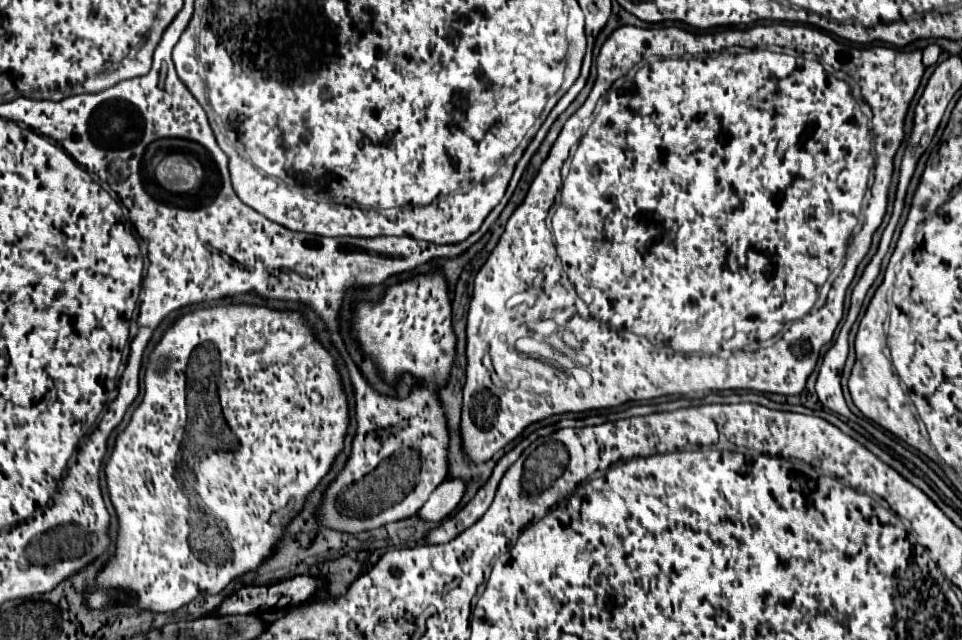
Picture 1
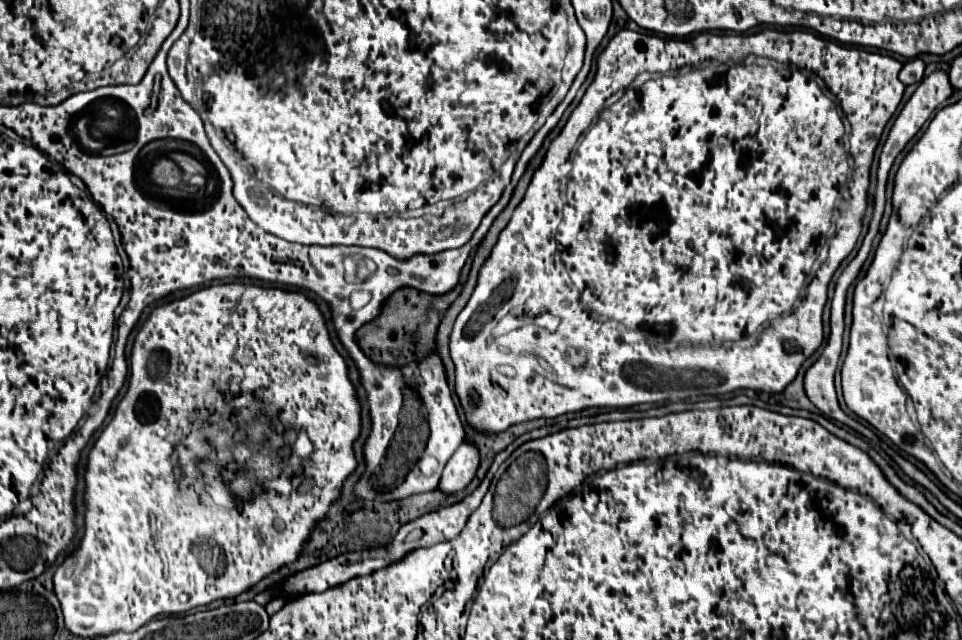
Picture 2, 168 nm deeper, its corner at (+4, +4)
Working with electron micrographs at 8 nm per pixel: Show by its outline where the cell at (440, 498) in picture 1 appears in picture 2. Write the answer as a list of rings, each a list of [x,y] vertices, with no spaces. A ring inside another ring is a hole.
[[[463,442],[459,450],[453,454],[451,462],[445,466],[443,478],[439,482],[439,490],[445,496],[465,490],[467,484],[473,480],[477,466],[479,466],[479,452],[469,442]]]

